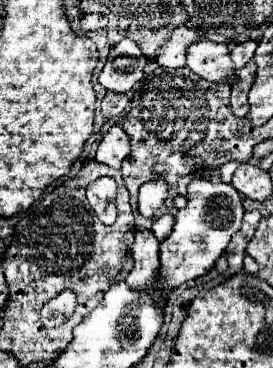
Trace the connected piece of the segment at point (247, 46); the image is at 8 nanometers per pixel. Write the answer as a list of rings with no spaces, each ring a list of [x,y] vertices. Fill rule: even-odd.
[[[245,41],[245,43],[235,45],[233,51],[231,51],[231,59],[233,59],[235,67],[237,67],[237,69],[245,67],[245,65],[251,61],[255,49],[257,49],[257,41]]]

